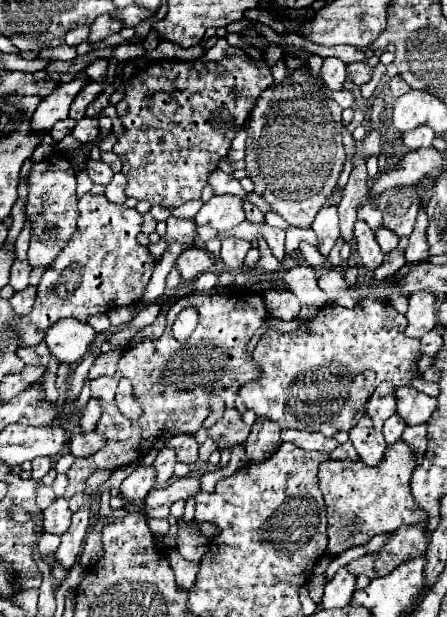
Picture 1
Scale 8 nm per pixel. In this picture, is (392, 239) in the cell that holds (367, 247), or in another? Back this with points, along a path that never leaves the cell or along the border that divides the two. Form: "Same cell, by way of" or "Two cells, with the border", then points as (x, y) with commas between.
Two cells, with the border (375, 233), (376, 240), (378, 241), (378, 244), (380, 245), (380, 248), (382, 249), (382, 252), (385, 255)

